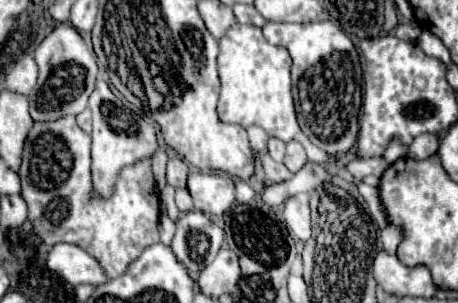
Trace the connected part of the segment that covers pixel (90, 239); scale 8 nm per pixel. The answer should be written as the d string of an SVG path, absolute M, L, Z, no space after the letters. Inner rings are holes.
M74 115L60 117L56 121L34 121L22 153L20 165L20 181L22 181L22 197L28 203L28 219L34 227L34 233L46 243L74 243L88 251L104 269L104 273L114 279L122 275L132 259L144 251L144 247L158 241L158 221L160 221L160 203L158 203L158 189L154 183L154 175L150 169L148 159L140 159L122 171L116 177L116 187L110 197L100 197L94 193L92 187L92 173L90 173L90 135L84 133Z

